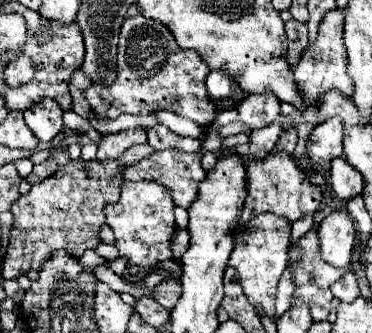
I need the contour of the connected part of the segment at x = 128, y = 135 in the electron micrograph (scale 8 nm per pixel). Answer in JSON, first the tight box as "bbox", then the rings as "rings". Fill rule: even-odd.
{"bbox":[97,130,147,162],"rings":[[[123,130],[123,132],[115,132],[115,134],[105,134],[103,140],[99,142],[97,160],[99,162],[117,160],[121,156],[121,152],[125,152],[127,148],[137,144],[146,144],[145,136],[147,136],[145,130]]]}

